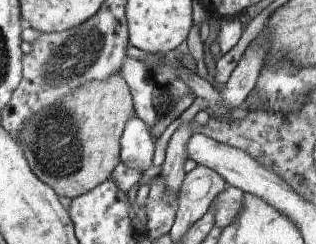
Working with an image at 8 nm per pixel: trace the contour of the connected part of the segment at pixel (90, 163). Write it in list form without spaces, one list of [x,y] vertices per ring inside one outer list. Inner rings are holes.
[[[120,71],[102,81],[91,81],[32,114],[23,122],[18,139],[32,171],[58,196],[74,199],[107,181],[120,162],[120,138],[126,122],[136,114],[129,85]]]

